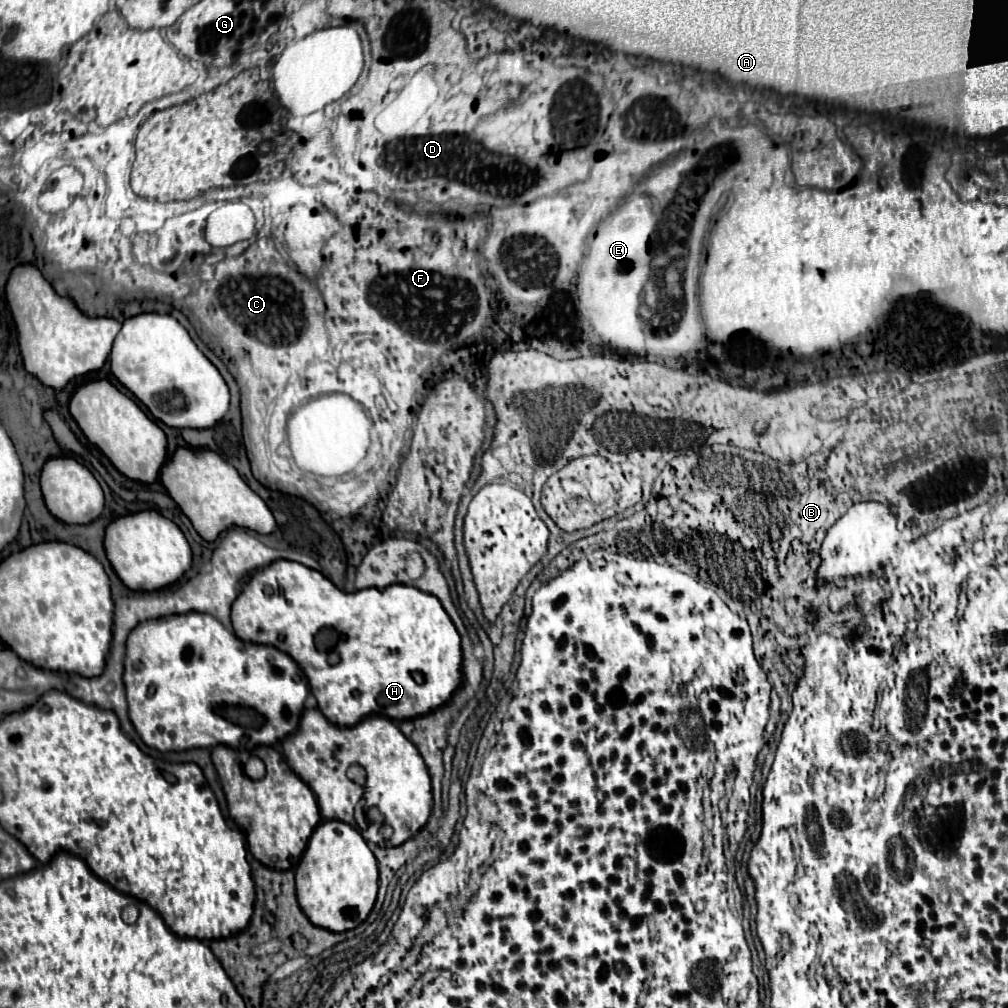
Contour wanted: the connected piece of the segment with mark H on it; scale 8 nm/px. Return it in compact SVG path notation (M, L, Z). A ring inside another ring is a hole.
M279 559L279 561L273 561L271 565L267 565L265 569L259 569L255 573L251 573L249 581L245 583L243 591L237 595L237 599L233 601L231 605L231 623L233 623L233 631L235 635L241 639L241 641L251 641L251 643L263 643L263 645L273 645L277 649L281 649L283 653L289 653L297 665L303 669L305 677L307 677L307 683L309 683L309 689L311 693L315 695L317 703L319 703L319 709L321 713L335 725L341 725L341 727L349 727L349 725L355 725L359 719L363 719L365 715L371 715L371 713L377 713L377 715L383 715L383 717L389 717L393 721L401 721L405 717L417 717L417 713L429 713L429 709L437 709L441 707L445 701L449 701L449 697L455 693L455 689L461 685L463 681L463 675L461 675L461 639L459 639L459 633L455 629L455 625L449 621L449 615L443 611L441 603L437 601L437 597L433 595L427 595L427 593L421 593L419 589L413 589L409 585L389 585L385 589L361 589L361 591L353 591L353 593L345 593L341 589L337 589L323 573L311 569L311 567L305 567L301 563L295 563L295 561L285 561L285 559ZM329 653L337 653L339 655L339 661L337 665L329 665L327 663L327 655ZM413 673L421 673L423 675L423 681L419 683L415 679Z

